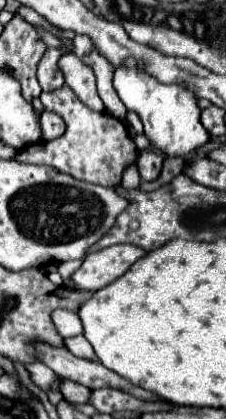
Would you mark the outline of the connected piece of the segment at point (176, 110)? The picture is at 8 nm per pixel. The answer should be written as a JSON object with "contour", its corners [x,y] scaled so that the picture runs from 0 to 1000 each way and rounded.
{"contour":[[[544,155],[544,165],[509,165],[500,208],[553,255],[624,279],[642,327],[695,360],[721,365],[730,379],[801,375],[827,394],[872,375],[863,356],[925,337],[925,317],[881,289],[889,260],[872,255],[872,232],[845,232],[845,222],[810,222],[810,212],[792,212],[783,203],[721,203],[677,184],[633,184],[633,174],[597,174],[580,155]]]}

